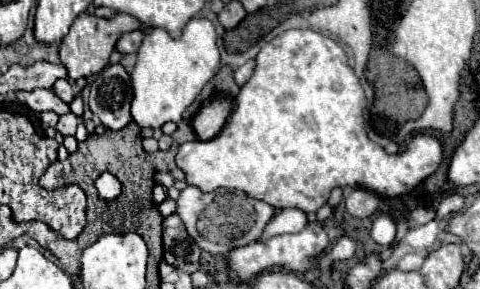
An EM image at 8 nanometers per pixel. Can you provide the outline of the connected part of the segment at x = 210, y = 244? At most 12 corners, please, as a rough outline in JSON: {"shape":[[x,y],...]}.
{"shape":[[181,190],[177,214],[201,250],[259,240],[275,208],[243,192]]}

